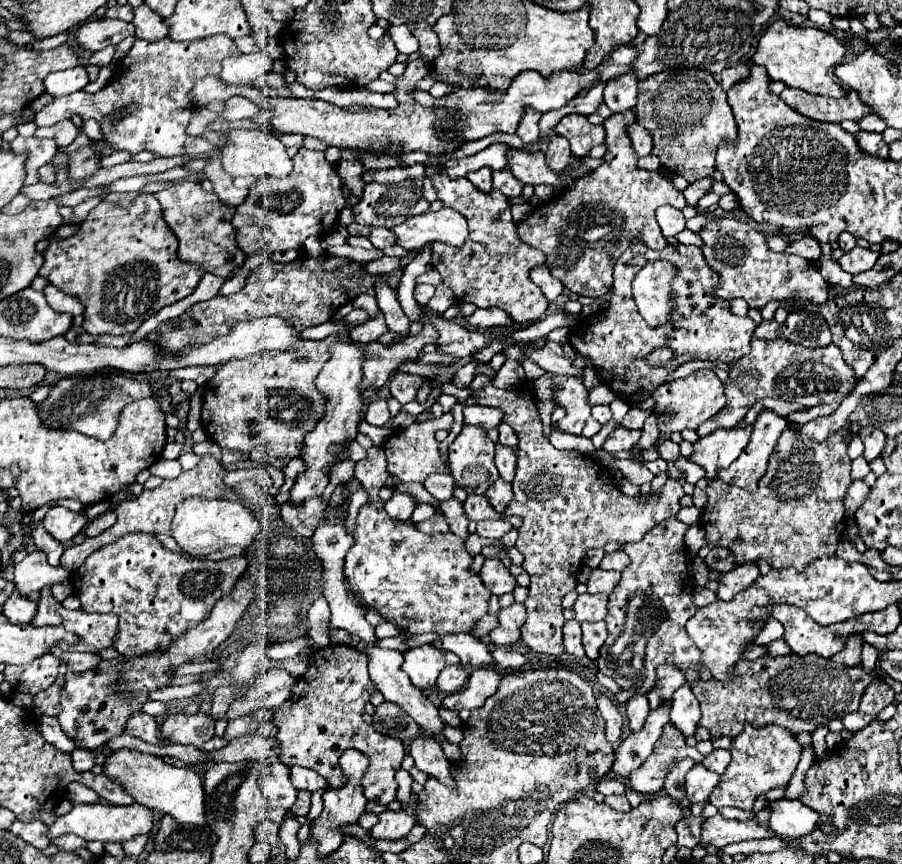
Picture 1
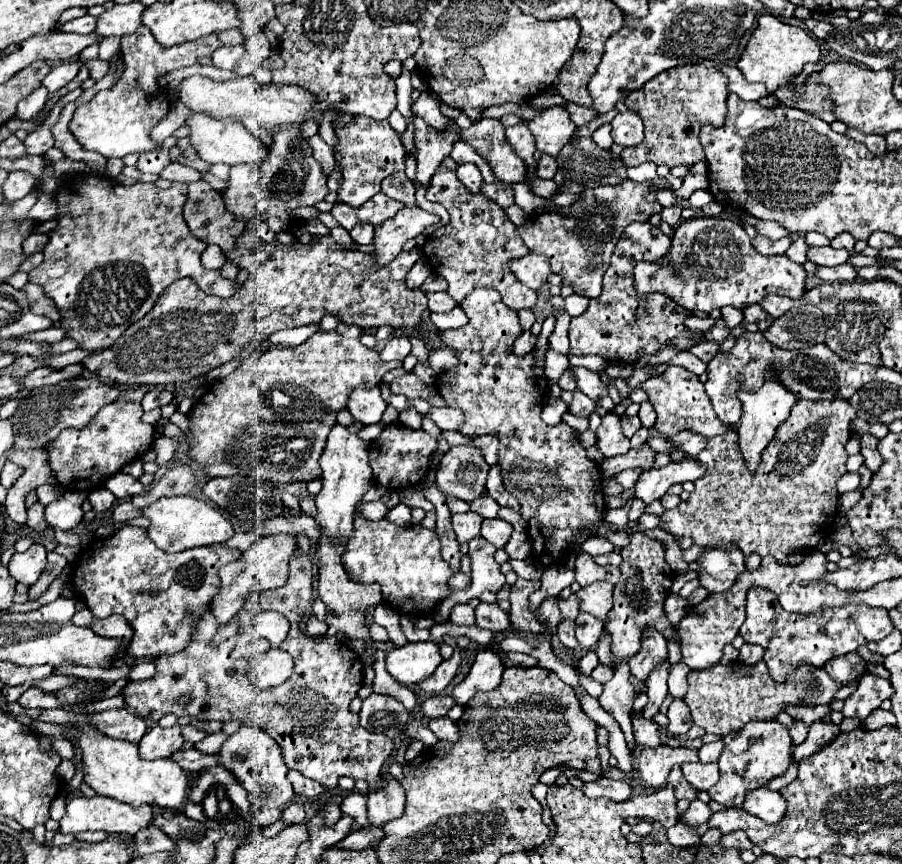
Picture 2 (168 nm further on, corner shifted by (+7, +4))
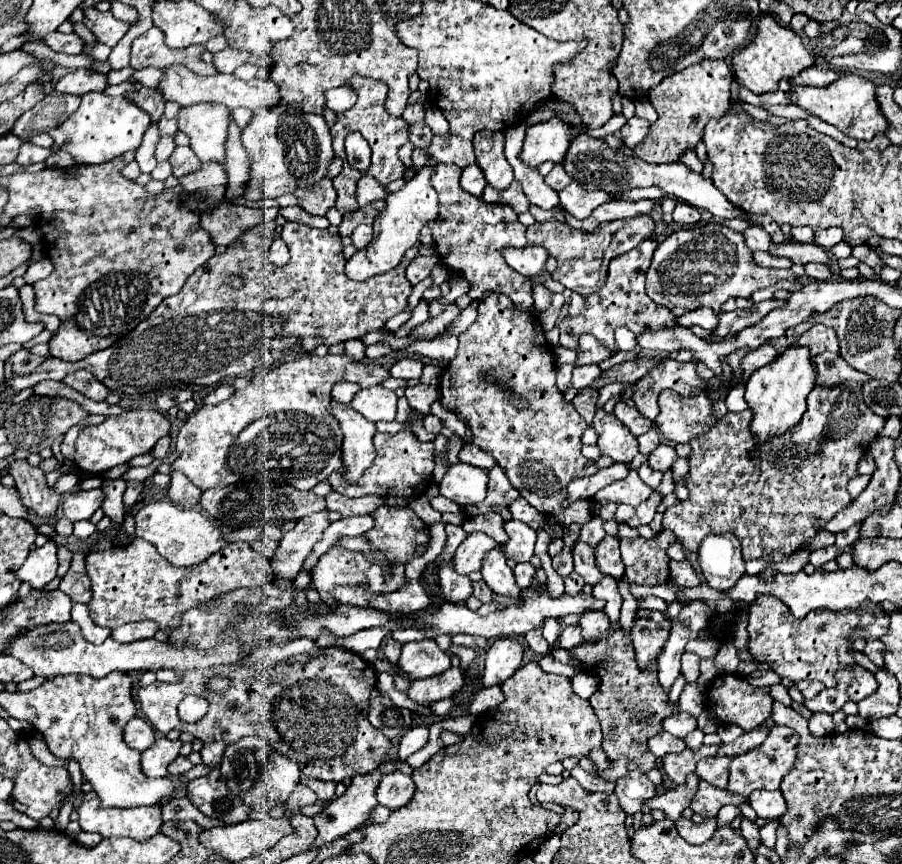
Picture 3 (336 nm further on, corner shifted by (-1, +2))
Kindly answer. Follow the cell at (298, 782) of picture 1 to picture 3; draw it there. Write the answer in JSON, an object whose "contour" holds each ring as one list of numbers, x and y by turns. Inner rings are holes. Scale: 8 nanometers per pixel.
{"contour":[[300,777,300,781,302,781,302,785,310,787,322,803,328,803,334,797,336,783,332,783,332,781,318,781,318,779,310,779,310,777]]}

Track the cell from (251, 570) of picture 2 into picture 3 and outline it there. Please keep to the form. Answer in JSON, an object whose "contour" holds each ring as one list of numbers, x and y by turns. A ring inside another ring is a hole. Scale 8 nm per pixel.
{"contour":[[324,509,320,513,302,517,294,529,284,533,282,545,276,557,270,561,274,575,296,579,296,575,302,569,304,559,310,555,314,543,322,537,322,531,328,525,330,525,330,519,328,519,328,511]]}

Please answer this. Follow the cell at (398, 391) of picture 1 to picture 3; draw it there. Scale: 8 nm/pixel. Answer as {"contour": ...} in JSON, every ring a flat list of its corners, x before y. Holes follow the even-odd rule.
{"contour":[[424,383,406,387,406,399,414,411,428,415,430,405,438,399,438,387,436,385,424,385]]}

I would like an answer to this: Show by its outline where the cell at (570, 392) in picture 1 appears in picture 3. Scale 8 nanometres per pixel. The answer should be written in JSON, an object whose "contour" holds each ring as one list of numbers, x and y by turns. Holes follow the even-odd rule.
{"contour":[[582,365,582,367,574,369,572,383,574,383,576,389,582,389,582,387,588,387,600,375,602,375,602,369,598,365]]}

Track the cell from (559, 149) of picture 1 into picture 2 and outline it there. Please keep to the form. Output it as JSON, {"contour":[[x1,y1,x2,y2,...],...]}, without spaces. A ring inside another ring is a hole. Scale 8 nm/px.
{"contour":[[544,153,544,155,540,157,538,165,536,165,536,175,538,175,538,177,542,177,542,179,552,179,552,177,554,177,554,173,556,173,556,169,558,169,556,159]]}

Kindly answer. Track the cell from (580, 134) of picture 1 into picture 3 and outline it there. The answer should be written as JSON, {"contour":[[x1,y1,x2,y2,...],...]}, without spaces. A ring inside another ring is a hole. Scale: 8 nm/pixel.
{"contour":[[552,119,526,129,526,139,522,145,522,163,528,167,538,167,544,161,560,163,570,147,570,125,562,119]]}

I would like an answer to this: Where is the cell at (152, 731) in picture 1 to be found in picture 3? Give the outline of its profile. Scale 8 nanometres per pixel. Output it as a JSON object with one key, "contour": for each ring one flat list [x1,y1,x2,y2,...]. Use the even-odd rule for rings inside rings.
{"contour":[[134,717,132,721,126,723,124,741,126,741,128,747,132,747,136,751,146,751,148,747,154,745,156,733,154,733,152,725,146,723,142,717]]}

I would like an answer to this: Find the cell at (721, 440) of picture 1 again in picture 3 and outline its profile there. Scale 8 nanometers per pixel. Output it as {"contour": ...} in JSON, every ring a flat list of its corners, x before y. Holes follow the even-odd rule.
{"contour":[[652,493,644,503,640,503,640,505,636,507,636,515,634,515,632,519,628,519,626,525,632,527,632,529,636,529,636,527,640,527,640,525,648,525,648,523,652,521,654,513,656,513,656,507,658,507,660,499,662,499,662,497,660,497,658,493]]}

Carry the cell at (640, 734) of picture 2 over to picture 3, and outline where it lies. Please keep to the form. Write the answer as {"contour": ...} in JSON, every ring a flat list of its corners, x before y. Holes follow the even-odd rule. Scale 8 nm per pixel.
{"contour":[[664,731,658,733,658,735,654,735,654,739,648,741,648,747,652,749,652,753,658,759,662,759,666,753,680,753,680,751,686,749,686,745,684,745,682,739,676,739,676,737,672,737,670,733,664,733]]}

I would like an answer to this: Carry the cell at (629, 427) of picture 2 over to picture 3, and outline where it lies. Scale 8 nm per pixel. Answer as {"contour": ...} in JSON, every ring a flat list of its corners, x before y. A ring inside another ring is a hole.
{"contour":[[654,427,648,433,640,435,638,437,638,445,640,445,640,453,642,455,650,455,660,445,660,433,658,433,658,429]]}

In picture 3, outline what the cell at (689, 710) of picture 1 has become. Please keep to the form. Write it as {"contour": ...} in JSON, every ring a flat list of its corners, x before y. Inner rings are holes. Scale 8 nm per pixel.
{"contour":[[686,651,682,655,682,673,688,683,694,683,698,679,698,665,700,665,700,657,696,653]]}

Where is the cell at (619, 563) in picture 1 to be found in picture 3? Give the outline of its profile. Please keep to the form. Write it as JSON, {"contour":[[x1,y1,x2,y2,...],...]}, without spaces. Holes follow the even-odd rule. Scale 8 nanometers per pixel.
{"contour":[[606,535,594,549,596,549,596,565,604,575,610,577,622,577,624,575,624,565,620,559,620,541,616,537]]}

